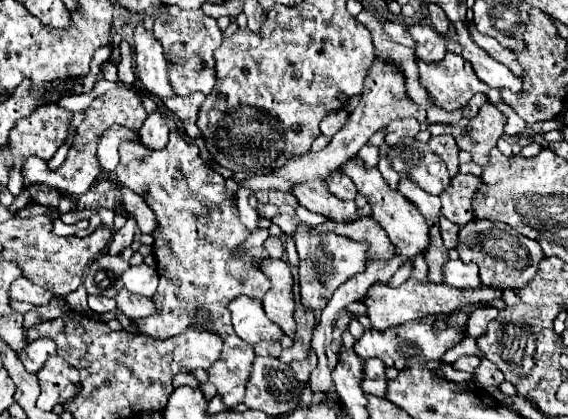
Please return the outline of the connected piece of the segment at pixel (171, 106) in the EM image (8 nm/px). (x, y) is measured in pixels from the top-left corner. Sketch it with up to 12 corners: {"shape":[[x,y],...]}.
{"shape":[[205,94],[165,98],[187,136],[199,138],[197,114]]}

